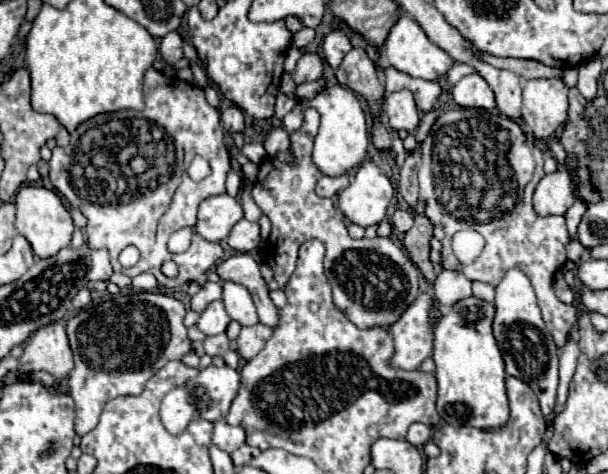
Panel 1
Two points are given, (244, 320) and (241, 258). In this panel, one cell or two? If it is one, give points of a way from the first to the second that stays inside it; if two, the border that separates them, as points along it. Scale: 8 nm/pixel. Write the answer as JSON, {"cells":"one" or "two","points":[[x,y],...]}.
{"cells":"two","points":[[223,282],[233,281],[234,283],[239,283],[250,292],[255,308],[258,312],[259,322]]}

